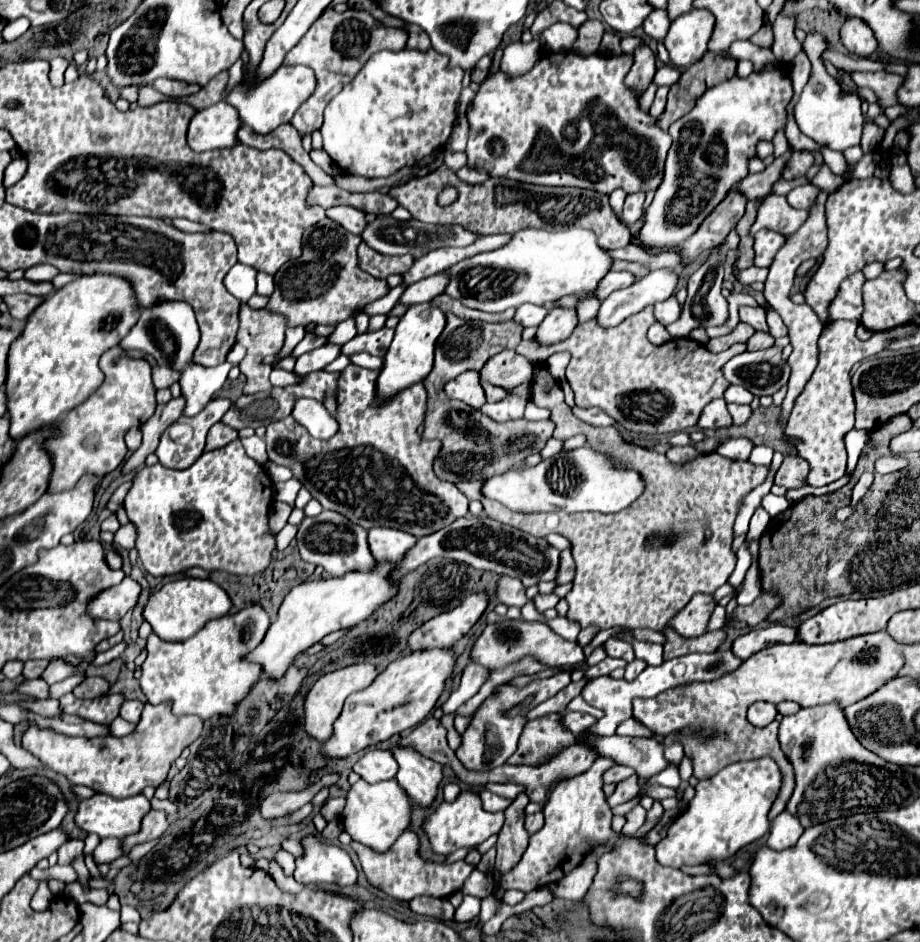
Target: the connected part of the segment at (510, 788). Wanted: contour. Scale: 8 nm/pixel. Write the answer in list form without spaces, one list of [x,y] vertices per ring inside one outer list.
[[[488,783],[483,786],[485,790],[489,790],[489,792],[493,792],[493,794],[499,794],[499,796],[503,796],[503,798],[509,798],[509,800],[513,800],[513,798],[517,798],[517,794],[521,794],[521,792],[525,792],[525,786],[519,786],[519,784],[514,783]]]

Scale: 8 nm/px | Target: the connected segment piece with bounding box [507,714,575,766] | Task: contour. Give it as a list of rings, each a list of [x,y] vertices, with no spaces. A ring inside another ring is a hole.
[[[545,714],[541,718],[529,720],[519,738],[515,754],[507,760],[509,764],[529,764],[537,766],[543,760],[551,760],[567,748],[575,736],[561,726],[563,714]]]

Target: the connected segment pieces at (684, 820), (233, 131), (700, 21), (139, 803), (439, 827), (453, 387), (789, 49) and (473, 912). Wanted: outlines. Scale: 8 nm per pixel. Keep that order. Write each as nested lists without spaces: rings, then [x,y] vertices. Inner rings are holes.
[[[757,758],[747,762],[735,762],[729,768],[723,768],[709,780],[701,780],[695,786],[695,796],[691,798],[687,810],[671,824],[667,836],[655,846],[657,862],[671,868],[681,868],[685,864],[703,864],[707,860],[725,860],[733,856],[739,848],[759,840],[769,830],[769,810],[775,802],[779,788],[781,788],[783,774],[775,760],[771,758]]]
[[[213,104],[201,112],[197,112],[187,130],[189,148],[195,152],[217,150],[237,144],[237,114],[229,104]]]
[[[691,10],[671,22],[671,28],[665,36],[665,48],[675,68],[689,68],[703,58],[713,24],[713,14],[705,10]]]
[[[95,794],[93,798],[81,800],[77,816],[75,816],[75,822],[77,822],[79,828],[83,828],[85,832],[93,832],[99,838],[109,838],[109,836],[123,838],[123,836],[131,836],[131,834],[139,832],[141,818],[149,810],[151,810],[151,804],[149,804],[149,800],[143,794],[125,798],[125,800],[117,800],[117,798],[107,796],[107,794]]]
[[[469,790],[461,792],[455,802],[443,802],[439,810],[425,822],[425,832],[431,840],[435,854],[451,854],[457,848],[475,848],[485,842],[489,836],[499,834],[503,828],[503,812],[485,812],[481,808],[481,798]]]
[[[463,372],[449,384],[445,384],[445,392],[449,398],[461,400],[473,408],[481,408],[485,404],[485,392],[479,384],[479,372]]]
[[[779,12],[773,28],[775,28],[775,44],[771,50],[781,62],[791,62],[801,52],[801,42],[793,34],[795,16],[785,16],[783,12]]]
[[[465,896],[465,898],[463,898],[463,904],[461,904],[459,908],[455,908],[453,920],[455,920],[455,922],[471,922],[473,918],[479,916],[479,906],[481,906],[481,900],[479,900],[479,898]]]

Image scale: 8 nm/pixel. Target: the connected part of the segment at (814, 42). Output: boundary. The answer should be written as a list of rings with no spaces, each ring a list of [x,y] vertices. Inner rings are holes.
[[[813,30],[807,34],[805,42],[803,42],[803,50],[809,56],[811,64],[813,64],[813,76],[807,82],[807,86],[803,88],[799,102],[795,104],[795,122],[799,126],[799,130],[809,136],[811,140],[815,140],[821,148],[831,148],[831,150],[839,150],[843,152],[849,146],[857,146],[861,142],[861,126],[865,124],[863,112],[861,112],[861,100],[855,94],[849,96],[841,96],[841,88],[839,84],[827,74],[823,62],[819,60],[819,54],[827,48],[827,40],[821,32]]]

